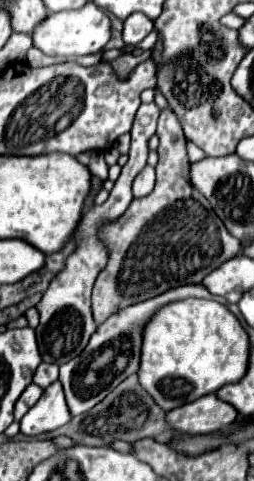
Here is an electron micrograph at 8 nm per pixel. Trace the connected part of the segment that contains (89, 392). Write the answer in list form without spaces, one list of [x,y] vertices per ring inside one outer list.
[[[202,283],[194,285],[180,285],[174,287],[170,291],[164,291],[162,295],[156,295],[152,299],[146,299],[142,303],[130,305],[126,309],[120,309],[118,313],[110,315],[102,325],[98,325],[96,333],[90,337],[88,345],[84,347],[84,351],[74,357],[72,361],[60,365],[60,381],[64,385],[64,393],[66,393],[66,403],[68,409],[72,413],[72,417],[82,415],[86,411],[90,411],[96,403],[100,403],[114,387],[118,387],[118,383],[122,383],[128,375],[138,371],[140,365],[140,355],[142,355],[142,333],[146,323],[152,319],[152,315],[174,301],[182,301],[188,297],[200,297],[200,299],[214,299],[227,306],[226,299],[220,296],[212,295]]]

